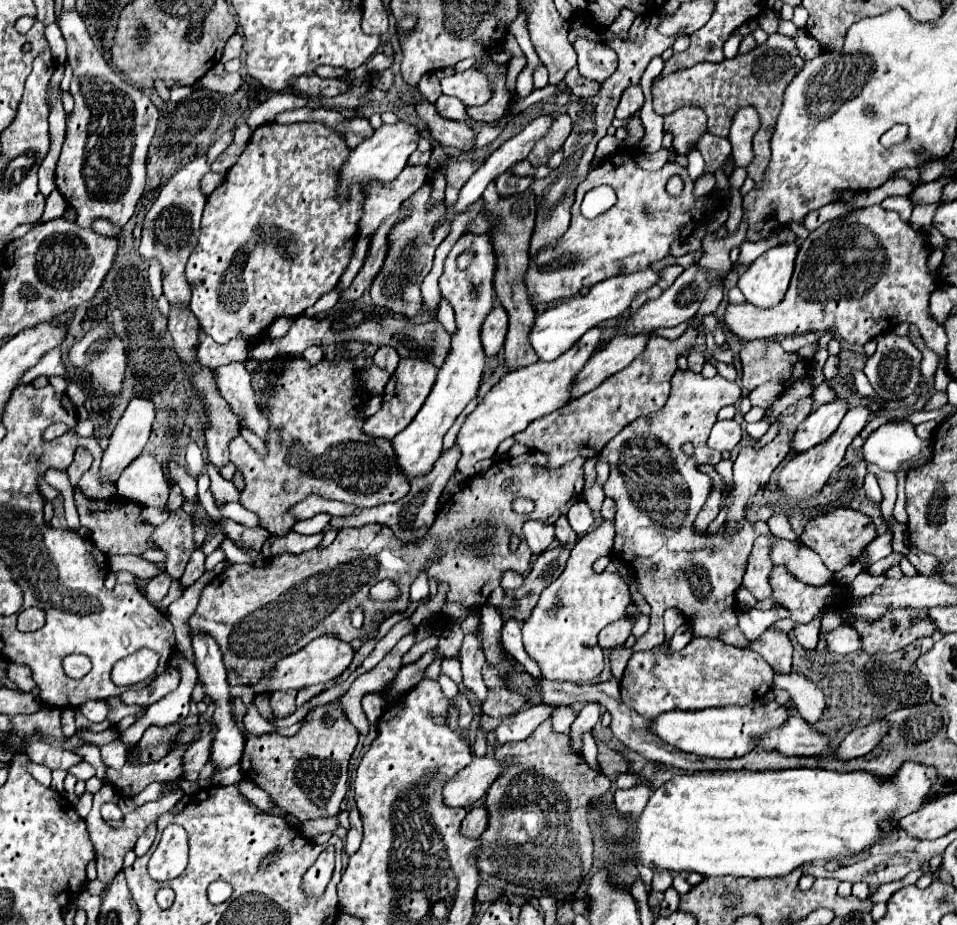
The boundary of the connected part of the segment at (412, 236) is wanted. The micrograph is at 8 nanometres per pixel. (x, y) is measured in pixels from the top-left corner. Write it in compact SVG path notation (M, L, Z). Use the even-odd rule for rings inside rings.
M424 184L418 192L414 192L404 202L404 206L408 210L412 210L412 214L400 226L396 226L396 230L392 230L392 246L388 250L384 270L376 276L376 280L372 282L372 288L370 288L372 302L378 308L388 308L392 312L404 314L406 318L414 318L418 314L418 310L422 308L420 284L432 268L436 248L450 232L450 226L438 226L436 230L432 230L432 222L436 222L436 218L440 218L440 206L444 206L444 202L436 204L432 210L426 210L430 192L432 192L432 186Z

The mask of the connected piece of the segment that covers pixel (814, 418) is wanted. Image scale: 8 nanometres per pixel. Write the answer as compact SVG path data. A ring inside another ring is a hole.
M834 400L830 404L820 406L796 428L796 434L792 438L792 450L796 454L802 454L814 448L816 444L824 442L826 438L830 438L836 432L846 412L848 412L848 406L844 400Z

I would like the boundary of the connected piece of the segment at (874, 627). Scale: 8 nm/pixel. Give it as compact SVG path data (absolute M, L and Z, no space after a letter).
M888 610L880 622L852 622L862 638L862 650L868 654L896 652L918 638L934 634L928 622L916 622L916 626L908 626L908 618L918 612L920 610Z

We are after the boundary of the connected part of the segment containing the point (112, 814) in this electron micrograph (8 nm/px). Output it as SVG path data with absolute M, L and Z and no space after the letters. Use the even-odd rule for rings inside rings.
M114 802L102 804L100 810L102 810L102 818L104 820L122 820L122 812L120 812L118 804L114 804Z

